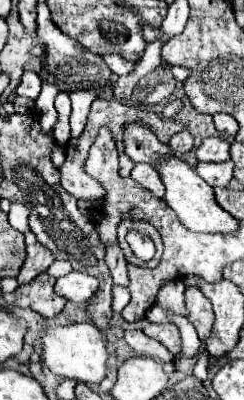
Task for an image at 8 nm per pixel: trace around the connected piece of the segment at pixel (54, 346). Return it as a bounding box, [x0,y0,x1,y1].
[42,323,110,383]

